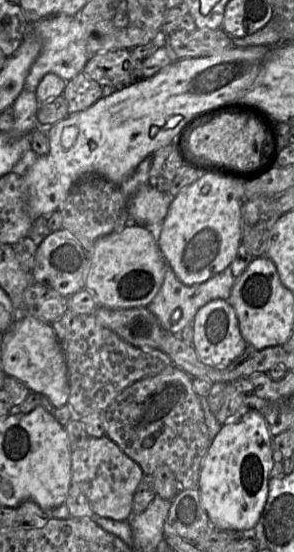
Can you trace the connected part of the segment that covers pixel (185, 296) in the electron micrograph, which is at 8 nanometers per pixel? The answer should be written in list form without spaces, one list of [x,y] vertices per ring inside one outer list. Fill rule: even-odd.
[[[167,265],[163,284],[147,307],[157,318],[165,332],[170,332],[179,337],[183,328],[191,325],[197,311],[201,307],[216,299],[229,301],[235,281],[236,279],[233,277],[229,266],[204,283],[187,286],[176,277],[173,270]]]

